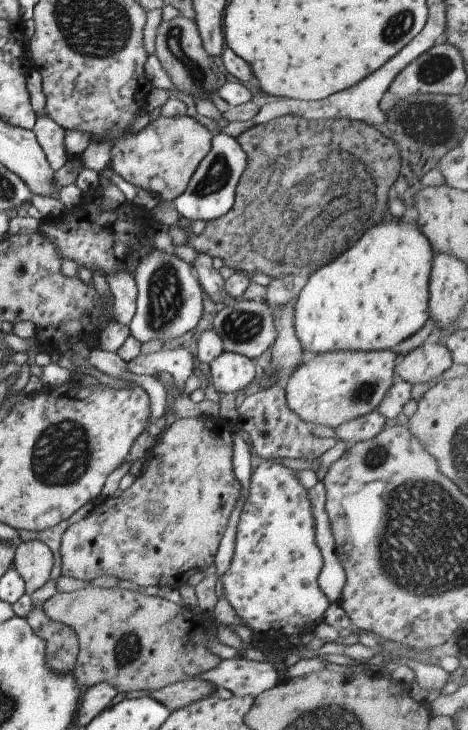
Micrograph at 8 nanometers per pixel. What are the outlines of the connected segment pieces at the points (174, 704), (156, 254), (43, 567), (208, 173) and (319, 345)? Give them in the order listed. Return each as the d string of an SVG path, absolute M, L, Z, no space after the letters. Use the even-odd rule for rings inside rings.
M190 678L165 686L157 692L150 692L149 695L171 712L202 698L207 698L213 692L214 685L211 682Z
M151 250L151 254L135 266L132 278L136 290L135 312L128 324L128 332L140 344L149 340L175 341L197 326L203 316L205 295L192 266L183 259L162 250Z
M40 540L21 541L16 546L12 566L24 582L24 592L32 594L56 572L51 550Z
M214 132L210 143L209 152L199 161L185 190L172 200L178 216L191 220L191 222L203 220L208 223L210 220L222 217L231 208L237 180L247 164L247 156L237 144L236 138Z
M393 216L391 222L369 228L351 248L321 265L300 284L293 305L292 318L296 339L305 352L325 354L341 351L393 350L398 342L413 336L429 317L428 282L434 249L419 232L415 222Z

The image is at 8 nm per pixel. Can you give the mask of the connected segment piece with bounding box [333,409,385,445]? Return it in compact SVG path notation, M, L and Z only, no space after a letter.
M374 409L359 418L353 418L339 426L333 428L335 437L350 445L352 443L371 440L373 436L377 436L385 426L385 419L379 412Z

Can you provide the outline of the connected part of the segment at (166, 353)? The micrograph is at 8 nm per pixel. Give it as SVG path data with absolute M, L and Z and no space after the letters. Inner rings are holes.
M176 345L172 350L162 349L149 354L138 354L126 363L126 371L139 375L153 376L157 372L167 372L175 381L180 394L183 394L183 384L191 376L193 356L189 350Z

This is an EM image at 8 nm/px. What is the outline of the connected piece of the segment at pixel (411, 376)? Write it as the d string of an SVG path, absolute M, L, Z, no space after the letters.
M428 339L396 362L395 376L399 376L410 385L417 382L435 383L451 363L451 355L444 343Z

